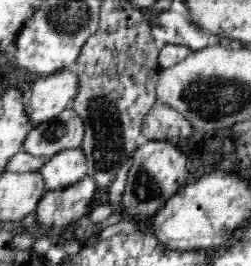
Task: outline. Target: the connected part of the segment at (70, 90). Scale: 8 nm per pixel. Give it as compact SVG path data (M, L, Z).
M68 70L40 77L23 100L29 126L39 127L61 115L74 102L77 86L78 76Z

